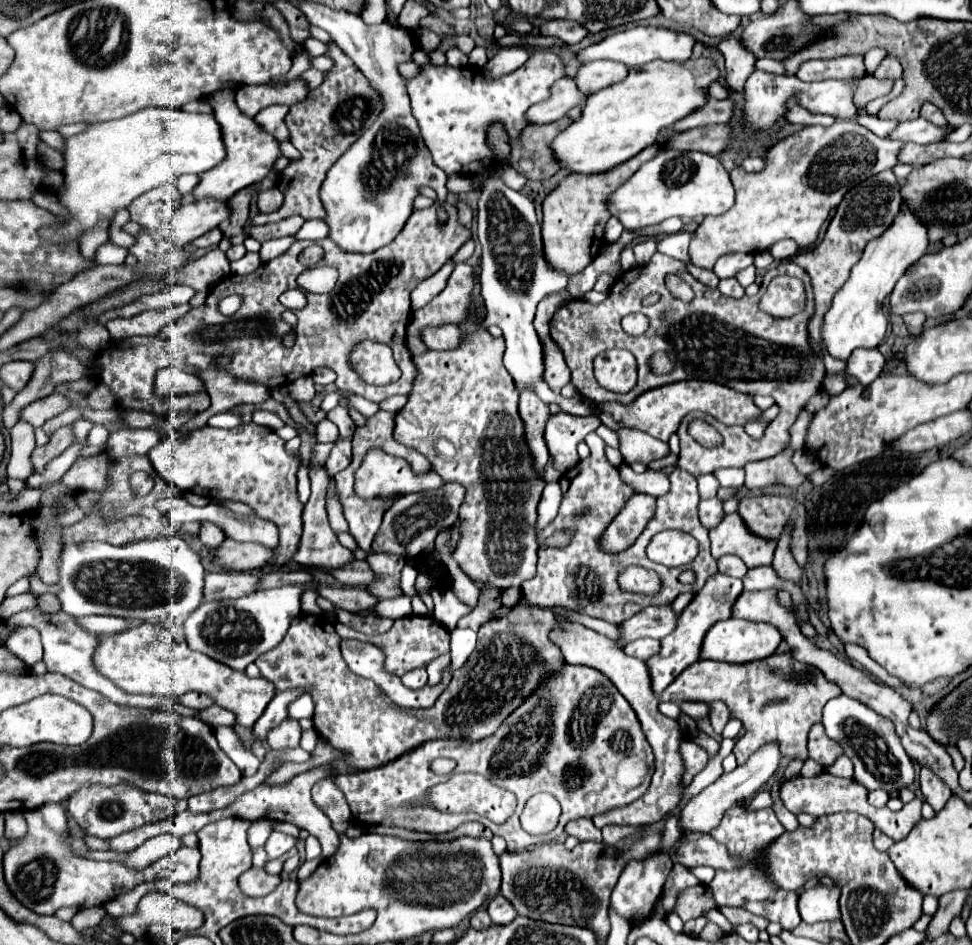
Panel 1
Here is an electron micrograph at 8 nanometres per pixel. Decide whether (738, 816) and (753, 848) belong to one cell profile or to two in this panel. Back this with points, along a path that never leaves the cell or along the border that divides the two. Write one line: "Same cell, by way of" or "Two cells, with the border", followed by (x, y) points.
Same cell, by way of (750, 832)

